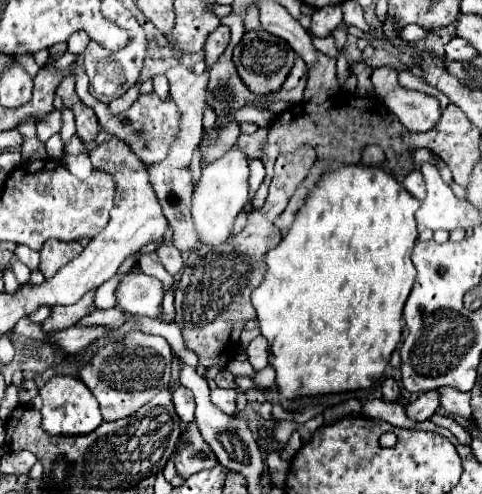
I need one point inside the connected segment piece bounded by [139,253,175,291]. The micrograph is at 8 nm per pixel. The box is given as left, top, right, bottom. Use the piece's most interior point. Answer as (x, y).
(149, 264)

